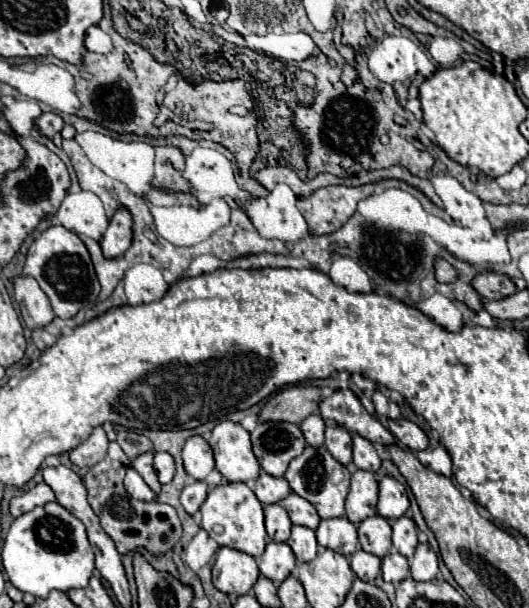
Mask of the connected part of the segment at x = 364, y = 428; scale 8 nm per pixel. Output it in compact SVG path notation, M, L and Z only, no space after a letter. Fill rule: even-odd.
M340 389L330 397L322 399L320 415L326 423L336 423L350 433L358 433L370 443L382 443L382 445L394 443L394 437L390 435L390 431L384 429L380 421L374 415L370 415L360 405L358 397L348 389Z

